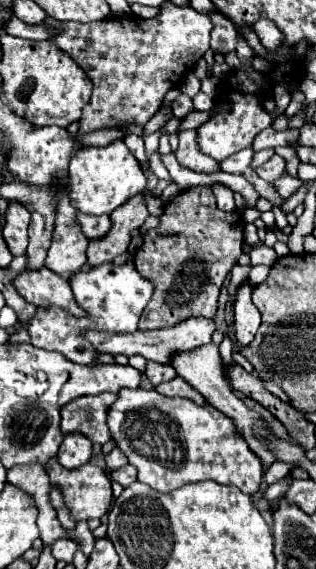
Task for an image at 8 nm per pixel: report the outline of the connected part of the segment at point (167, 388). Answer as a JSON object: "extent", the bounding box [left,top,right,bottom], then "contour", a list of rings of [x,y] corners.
{"extent":[155,376,205,404],"contour":[[[175,376],[175,378],[169,380],[169,382],[161,382],[155,390],[157,390],[159,394],[163,394],[163,396],[179,396],[179,398],[189,398],[189,400],[193,400],[195,404],[205,404],[203,396],[199,396],[199,392],[195,392],[181,376]]]}

